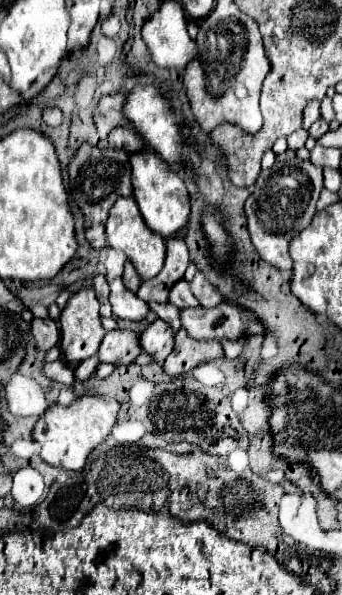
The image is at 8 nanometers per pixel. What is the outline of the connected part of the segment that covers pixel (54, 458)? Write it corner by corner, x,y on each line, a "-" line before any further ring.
89,394
77,396
71,404
61,404
61,402
51,404
45,410
45,414
35,422
31,432
33,440
41,444
41,458
51,466
67,470
83,470
89,452
97,444
101,444
115,426
117,410
119,410
117,400
105,396
89,396

